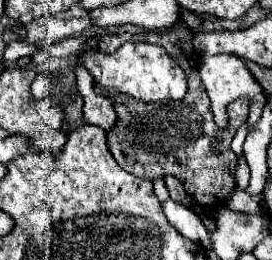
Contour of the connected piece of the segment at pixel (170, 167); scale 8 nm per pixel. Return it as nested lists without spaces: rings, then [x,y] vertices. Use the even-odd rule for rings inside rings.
[[[182,24],[170,30],[154,30],[154,32],[140,32],[140,34],[106,34],[100,38],[98,48],[102,52],[114,52],[124,42],[152,42],[164,46],[180,68],[188,76],[188,92],[178,102],[152,102],[152,104],[138,104],[136,100],[114,100],[116,104],[116,126],[108,132],[108,148],[114,160],[130,174],[140,178],[160,178],[164,174],[174,174],[186,192],[202,206],[220,206],[224,200],[232,196],[236,190],[234,186],[234,166],[238,158],[230,150],[230,142],[242,124],[248,118],[250,104],[246,100],[236,100],[228,106],[228,128],[218,128],[214,120],[210,120],[210,100],[204,90],[204,84],[198,76],[199,56],[192,46],[194,32]],[[218,136],[222,144],[222,154],[214,156],[210,152],[210,140]]]

